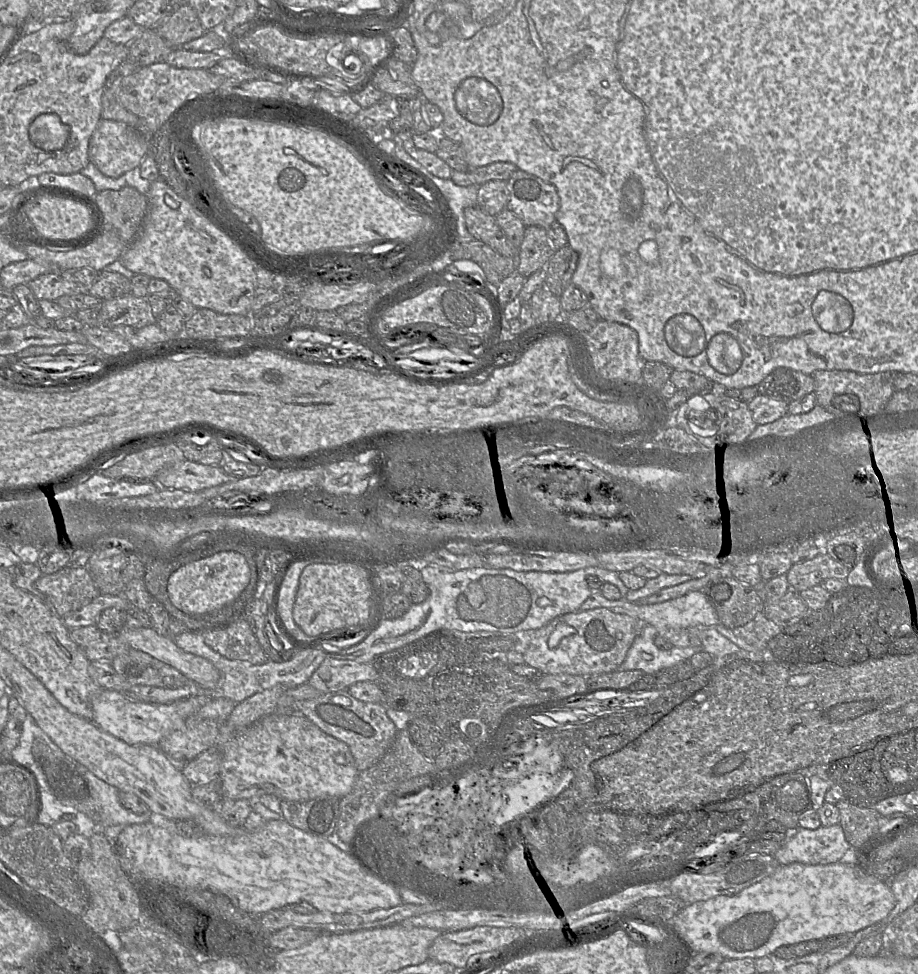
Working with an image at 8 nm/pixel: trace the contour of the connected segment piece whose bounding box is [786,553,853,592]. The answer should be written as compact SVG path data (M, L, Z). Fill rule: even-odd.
M820 553L812 559L793 563L786 577L791 588L800 592L828 578L846 579L852 567L834 560L827 553Z

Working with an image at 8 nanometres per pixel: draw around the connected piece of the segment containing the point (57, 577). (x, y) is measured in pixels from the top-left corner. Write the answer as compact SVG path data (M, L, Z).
M64 566L55 573L42 574L35 588L47 596L61 618L89 604L100 594L86 567Z

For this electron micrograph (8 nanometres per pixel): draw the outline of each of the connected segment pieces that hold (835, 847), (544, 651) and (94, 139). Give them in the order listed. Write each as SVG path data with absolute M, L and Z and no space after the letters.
M839 824L817 829L798 827L774 857L779 865L828 865L839 862L850 847Z
M595 608L590 610L581 611L578 610L576 612L571 612L567 614L560 615L553 620L551 620L549 623L544 625L543 627L539 629L530 629L530 630L537 630L537 633L531 640L529 646L527 647L526 651L523 653L524 663L538 669L543 675L546 674L571 674L571 675L581 675L584 677L591 676L594 674L601 674L601 673L607 673L614 670L617 670L621 663L624 661L626 654L632 645L635 637L640 633L643 624L644 623L632 616L629 616L627 614L622 613L615 613L612 612L608 608Z
M101 119L89 142L89 159L105 176L118 178L139 167L150 153L148 139L123 122Z

